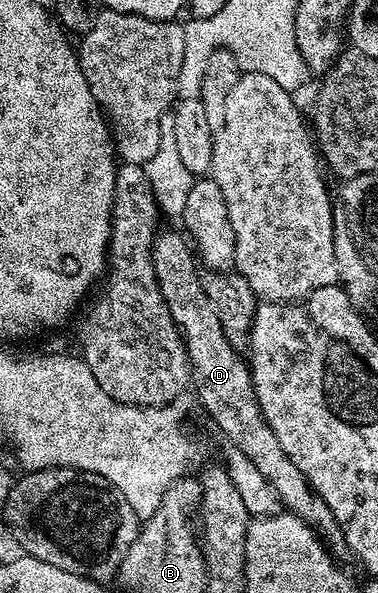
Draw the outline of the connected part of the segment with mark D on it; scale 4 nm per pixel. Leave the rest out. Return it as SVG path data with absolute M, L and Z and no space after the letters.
M162 228L154 237L153 266L163 303L185 338L192 392L197 392L206 415L217 424L218 431L229 440L228 444L243 451L243 455L247 455L247 459L259 467L263 479L275 487L275 495L279 495L282 506L310 525L334 554L344 554L347 549L345 536L335 515L331 515L331 507L323 503L303 471L299 471L299 467L287 459L283 447L279 447L279 439L275 439L275 431L271 431L259 407L246 358L231 347L231 343L227 343L227 335L223 335L223 326L219 324L219 315L215 315L215 307L211 307L211 299L207 299L207 291L203 291L194 250L190 242L178 233Z

